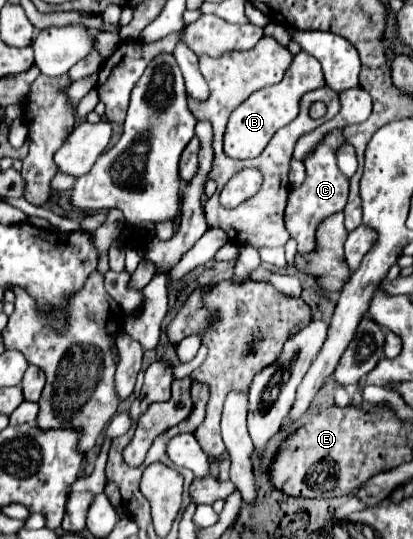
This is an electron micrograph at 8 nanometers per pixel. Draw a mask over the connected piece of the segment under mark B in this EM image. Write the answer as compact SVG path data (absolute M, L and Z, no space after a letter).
M298 53L292 59L292 65L288 67L284 79L278 85L254 91L240 107L236 107L228 119L226 133L224 133L224 153L232 159L252 159L258 157L272 135L288 121L294 119L299 113L300 97L305 93L317 89L317 85L325 85L322 68L317 59L312 59L308 53Z

